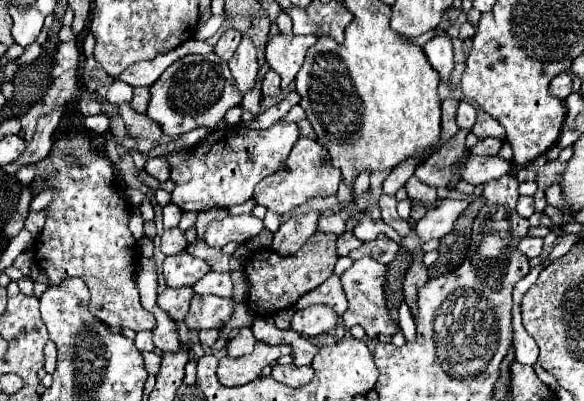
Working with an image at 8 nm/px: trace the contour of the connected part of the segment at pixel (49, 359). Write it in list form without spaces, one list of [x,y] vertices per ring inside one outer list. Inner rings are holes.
[[[49,341],[45,345],[45,371],[47,373],[55,371],[55,361],[57,361],[57,349],[55,349],[55,343]]]

